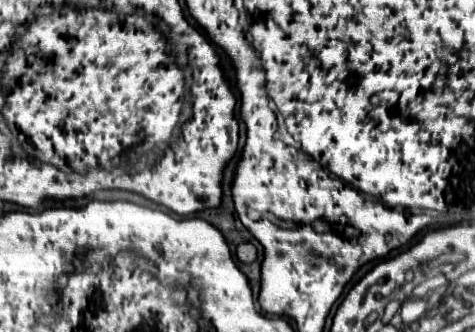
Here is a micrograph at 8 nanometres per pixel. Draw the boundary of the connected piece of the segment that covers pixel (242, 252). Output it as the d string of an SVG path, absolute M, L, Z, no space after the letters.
M242 243L242 245L238 245L236 255L242 263L252 263L252 261L256 261L256 247L252 243Z

